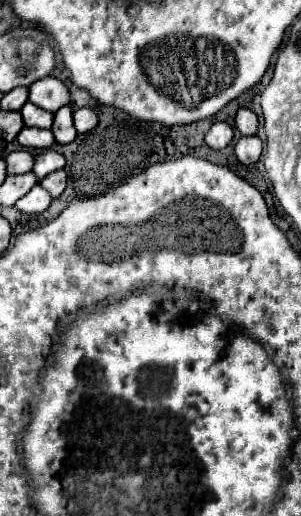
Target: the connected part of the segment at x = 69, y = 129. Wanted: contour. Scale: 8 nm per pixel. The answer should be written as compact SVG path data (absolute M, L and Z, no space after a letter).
M64 106L54 114L54 124L52 124L52 132L58 144L68 144L76 138L76 130L72 124L72 108Z

